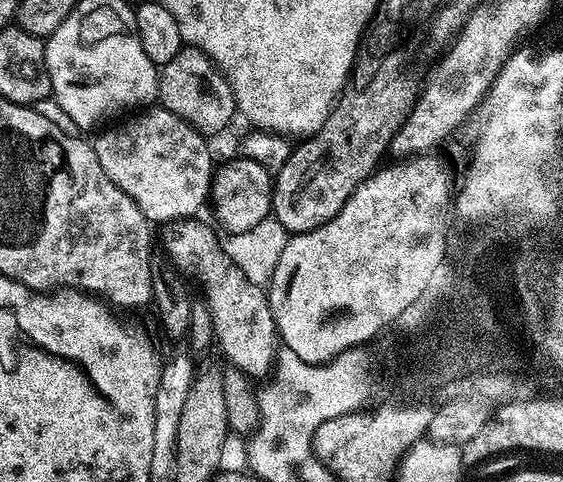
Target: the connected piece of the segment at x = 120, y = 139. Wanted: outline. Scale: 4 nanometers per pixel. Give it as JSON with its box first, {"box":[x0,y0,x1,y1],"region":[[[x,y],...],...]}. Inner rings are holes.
{"box":[92,108,215,224],"region":[[[145,108],[121,121],[106,125],[100,131],[102,134],[92,139],[95,156],[99,156],[103,172],[107,172],[114,184],[123,188],[123,192],[127,192],[127,196],[137,202],[138,208],[150,223],[167,224],[179,218],[194,217],[198,213],[196,210],[204,202],[206,205],[215,169],[211,152],[207,152],[206,135],[200,134],[194,126],[164,108]]]}

